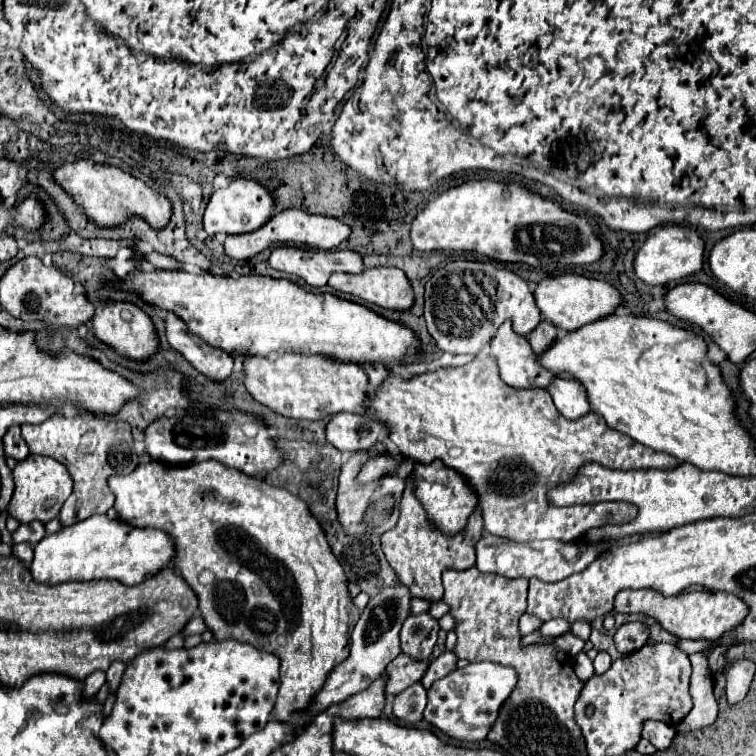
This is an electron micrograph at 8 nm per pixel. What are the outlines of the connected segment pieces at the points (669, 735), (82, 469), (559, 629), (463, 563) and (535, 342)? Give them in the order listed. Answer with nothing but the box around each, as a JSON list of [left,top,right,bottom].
[[643,720,675,750],[21,416,137,526],[535,620,569,638],[381,488,483,602],[529,320,557,352]]

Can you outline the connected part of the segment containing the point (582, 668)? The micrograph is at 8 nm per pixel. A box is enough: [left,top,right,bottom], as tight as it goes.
[573,652,595,682]

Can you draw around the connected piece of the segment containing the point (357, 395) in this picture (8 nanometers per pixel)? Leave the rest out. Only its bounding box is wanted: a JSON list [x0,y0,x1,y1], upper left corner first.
[245,354,369,420]

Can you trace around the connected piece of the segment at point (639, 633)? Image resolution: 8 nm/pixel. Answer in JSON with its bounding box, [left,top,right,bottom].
[615,622,649,654]

